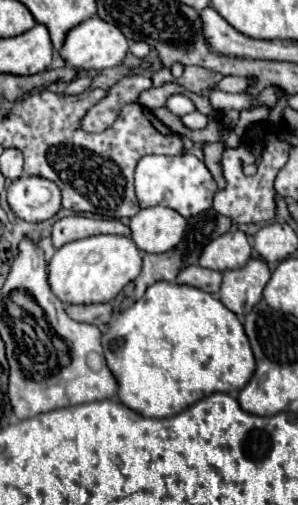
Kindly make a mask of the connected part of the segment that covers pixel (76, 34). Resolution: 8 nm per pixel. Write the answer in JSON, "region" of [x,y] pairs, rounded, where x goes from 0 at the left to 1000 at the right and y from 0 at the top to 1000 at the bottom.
{"region":[[[302,34],[221,65],[215,89],[201,97],[201,113],[221,121],[221,129],[242,129],[255,137],[342,141],[403,129],[416,121],[423,101],[430,101],[430,81],[409,69],[409,61],[389,57],[389,50],[362,50],[336,34]]]}

